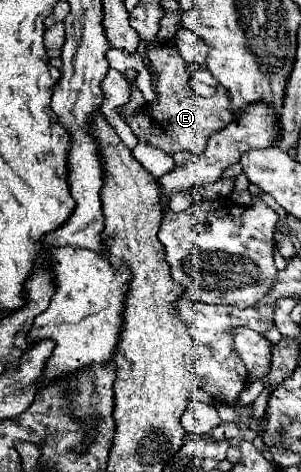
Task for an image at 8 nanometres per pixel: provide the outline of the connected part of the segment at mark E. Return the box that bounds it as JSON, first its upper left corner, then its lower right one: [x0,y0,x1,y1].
[125,44,235,154]

